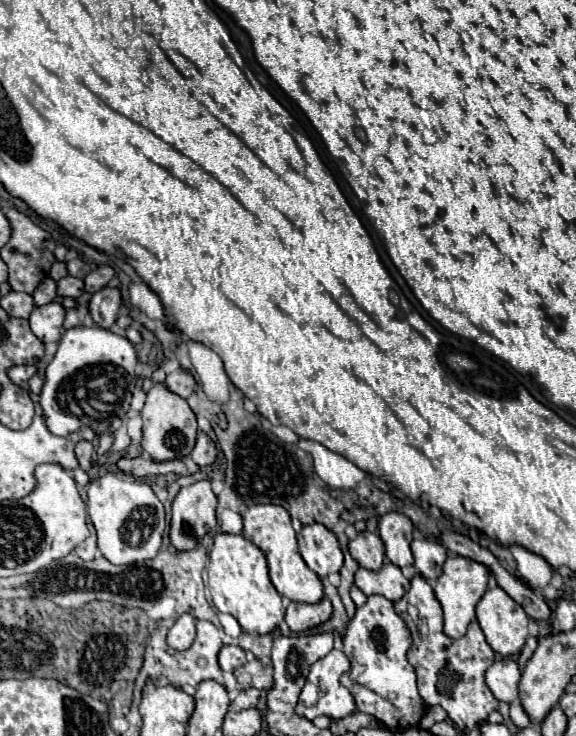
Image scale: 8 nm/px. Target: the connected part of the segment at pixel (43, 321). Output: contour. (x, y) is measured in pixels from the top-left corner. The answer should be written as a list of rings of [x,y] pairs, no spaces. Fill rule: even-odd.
[[[56,302],[48,306],[34,308],[30,314],[30,328],[44,344],[58,342],[62,334],[62,322],[64,322],[64,308]]]

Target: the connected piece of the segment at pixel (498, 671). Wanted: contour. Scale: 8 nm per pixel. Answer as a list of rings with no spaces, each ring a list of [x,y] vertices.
[[[504,658],[496,660],[488,670],[486,670],[486,686],[490,692],[502,700],[502,702],[518,702],[518,682],[520,682],[520,668],[516,660]]]

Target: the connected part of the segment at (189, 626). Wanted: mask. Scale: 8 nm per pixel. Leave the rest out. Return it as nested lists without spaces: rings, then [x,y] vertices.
[[[182,614],[168,632],[168,646],[174,650],[188,650],[196,640],[196,620],[190,614]]]

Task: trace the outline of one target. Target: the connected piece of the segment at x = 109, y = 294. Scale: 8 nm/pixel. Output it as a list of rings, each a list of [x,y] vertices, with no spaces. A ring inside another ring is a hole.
[[[104,288],[104,290],[98,290],[92,298],[90,298],[90,304],[88,304],[88,310],[90,310],[90,316],[92,320],[96,322],[96,326],[100,328],[110,328],[116,320],[116,314],[118,314],[118,308],[120,308],[120,290],[118,288]]]

